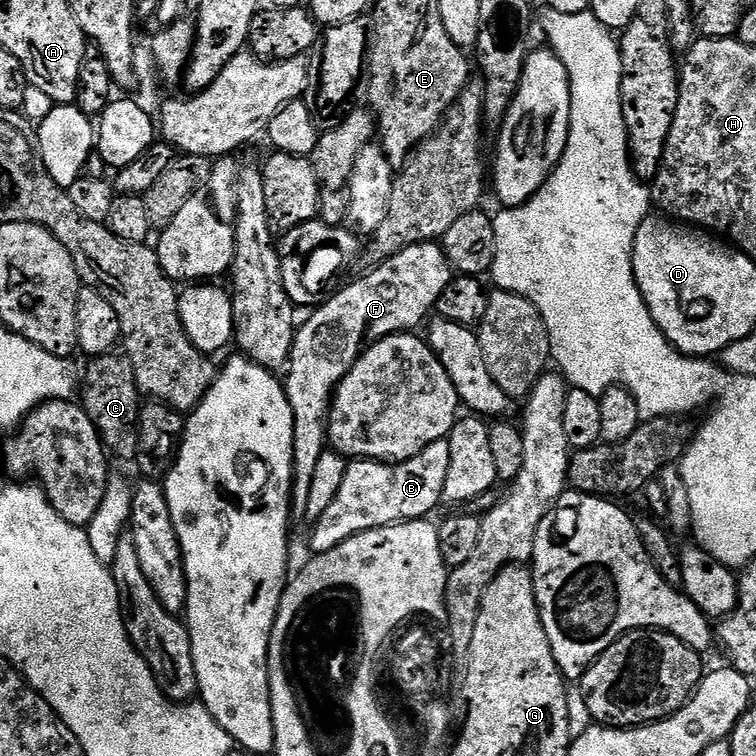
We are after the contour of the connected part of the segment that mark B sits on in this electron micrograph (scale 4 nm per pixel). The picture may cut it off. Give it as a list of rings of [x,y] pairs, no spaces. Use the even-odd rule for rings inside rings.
[[[447,439],[434,442],[409,460],[403,460],[401,464],[386,464],[379,460],[353,459],[346,470],[346,479],[338,490],[338,498],[330,502],[326,514],[318,518],[312,527],[312,552],[319,554],[329,552],[337,548],[342,542],[346,542],[351,536],[360,532],[369,532],[375,528],[385,528],[387,524],[403,524],[409,520],[425,519],[436,507],[441,507],[446,486],[446,474],[450,470],[450,446]]]

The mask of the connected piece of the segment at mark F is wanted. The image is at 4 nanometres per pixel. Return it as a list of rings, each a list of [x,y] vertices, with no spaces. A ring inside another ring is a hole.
[[[439,243],[415,244],[394,254],[394,258],[375,265],[361,280],[346,285],[341,292],[333,291],[311,313],[313,316],[297,327],[292,353],[286,365],[288,377],[282,380],[284,393],[294,414],[290,505],[293,521],[303,521],[306,517],[306,501],[310,498],[314,469],[318,458],[322,458],[326,451],[328,410],[332,407],[332,396],[342,378],[346,378],[367,345],[387,336],[416,330],[420,323],[423,325],[453,275]]]

